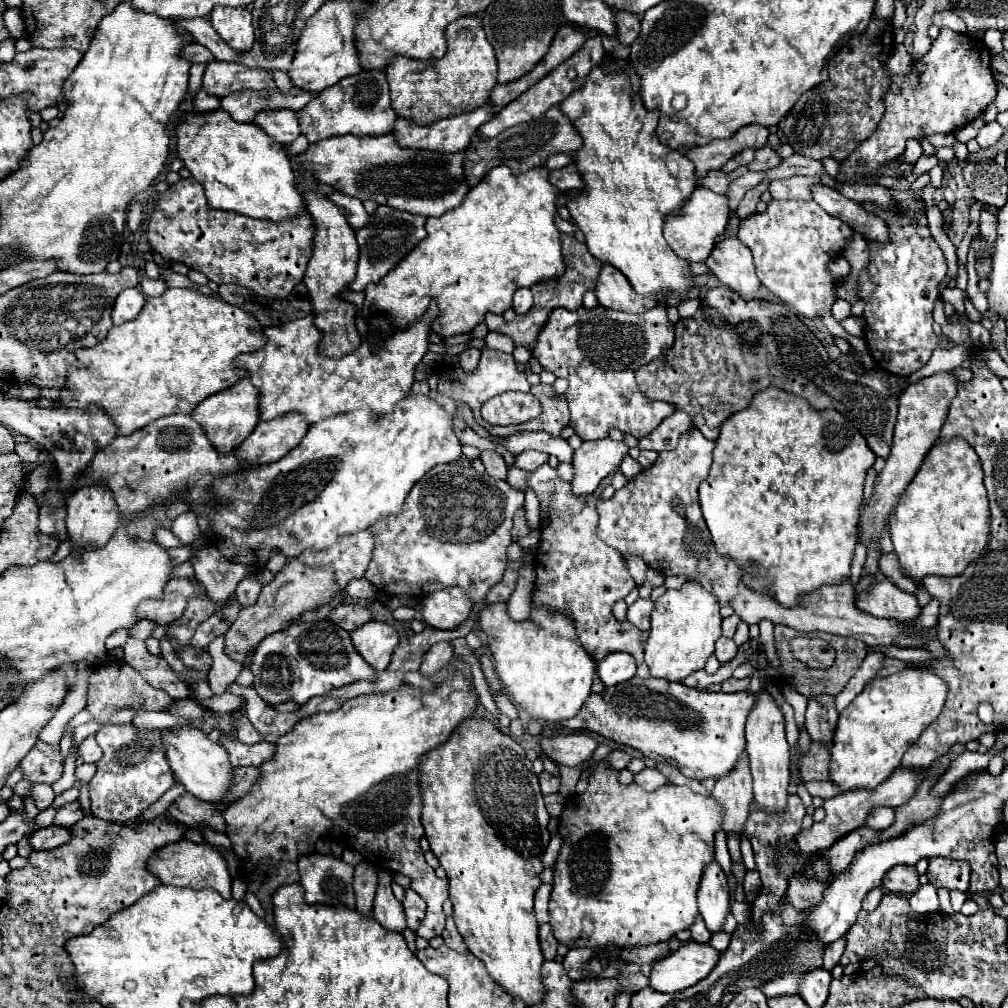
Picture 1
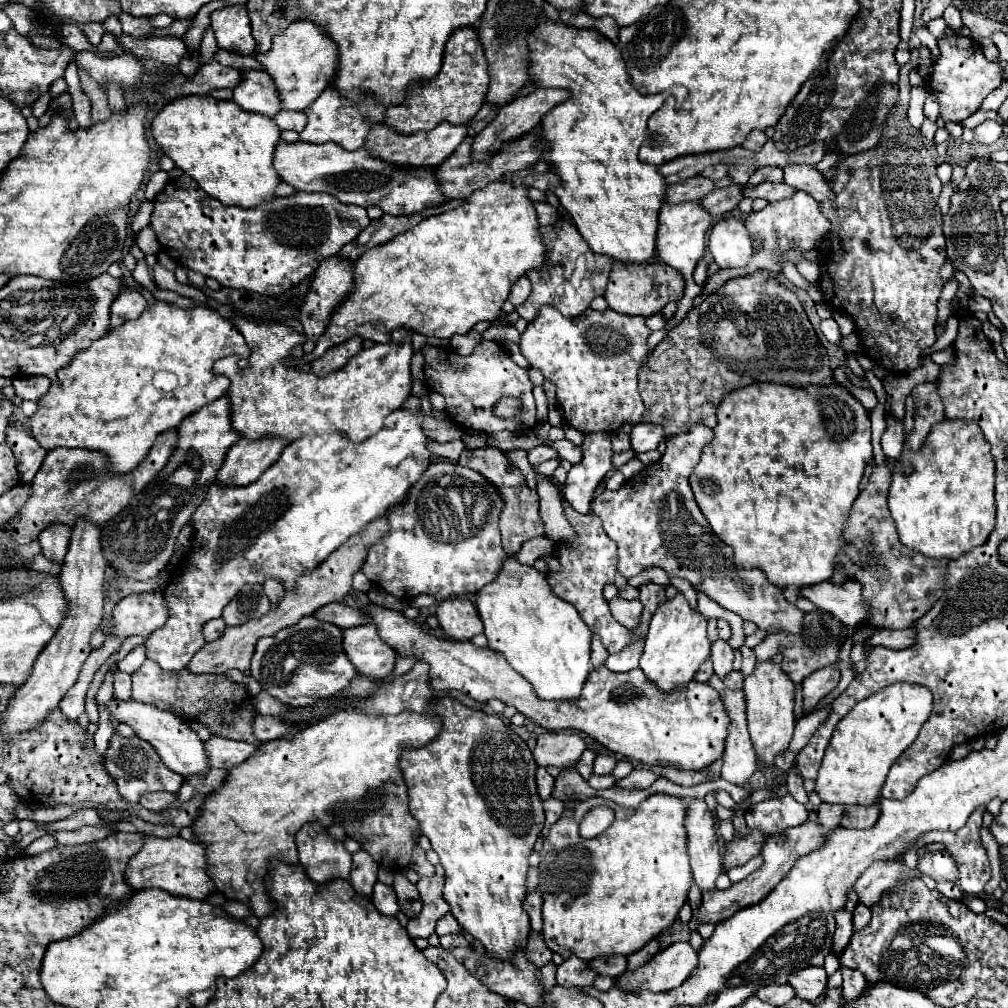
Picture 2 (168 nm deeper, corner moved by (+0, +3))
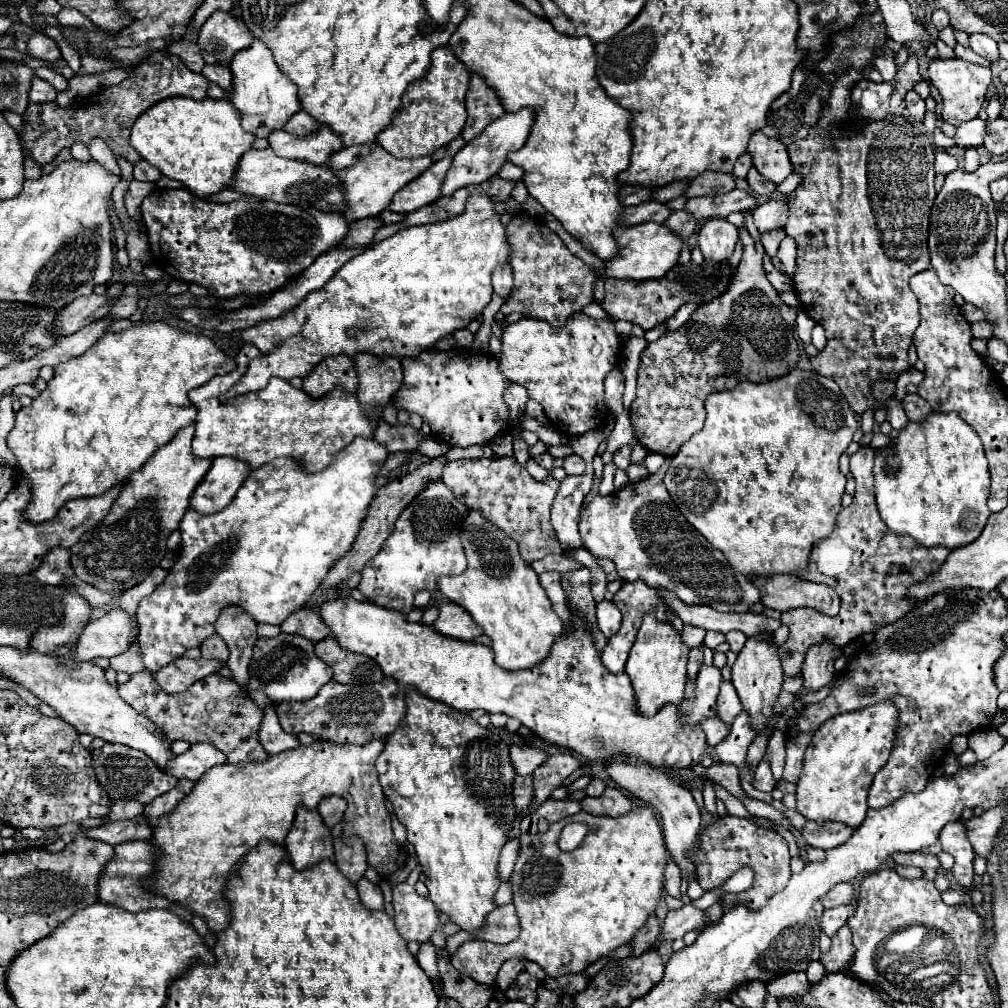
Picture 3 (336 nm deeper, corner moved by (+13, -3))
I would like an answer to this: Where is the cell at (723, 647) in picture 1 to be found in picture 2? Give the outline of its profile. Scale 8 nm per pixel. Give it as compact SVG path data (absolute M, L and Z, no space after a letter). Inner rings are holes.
M716 640L712 644L712 654L710 654L712 662L714 662L714 672L718 678L726 678L732 672L732 660L734 660L734 652L728 646L728 642L724 640Z

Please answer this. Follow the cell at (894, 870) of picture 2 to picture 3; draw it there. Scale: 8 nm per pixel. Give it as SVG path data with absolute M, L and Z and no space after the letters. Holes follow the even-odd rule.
M839 882L835 884L829 894L825 894L825 902L823 908L835 908L835 906L841 906L841 904L855 904L857 898L855 898L855 886L851 882Z

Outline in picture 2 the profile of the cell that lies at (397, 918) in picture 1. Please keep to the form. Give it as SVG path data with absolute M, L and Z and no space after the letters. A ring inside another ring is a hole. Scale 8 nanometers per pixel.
M376 882L374 892L372 892L372 902L378 908L378 912L382 912L386 916L396 916L396 912L398 912L398 900L396 900L394 888L386 886L382 882Z

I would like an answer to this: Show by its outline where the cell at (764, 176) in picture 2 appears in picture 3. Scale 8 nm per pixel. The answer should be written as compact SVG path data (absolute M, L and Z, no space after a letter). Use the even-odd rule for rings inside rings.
M751 168L751 170L749 170L749 174L747 174L747 182L749 182L751 190L757 192L757 194L773 194L775 188L777 188L773 182L765 180L765 178L757 172L757 168Z

